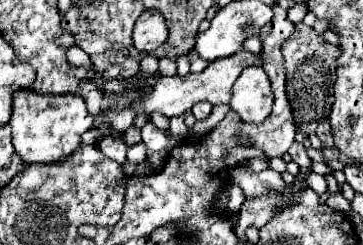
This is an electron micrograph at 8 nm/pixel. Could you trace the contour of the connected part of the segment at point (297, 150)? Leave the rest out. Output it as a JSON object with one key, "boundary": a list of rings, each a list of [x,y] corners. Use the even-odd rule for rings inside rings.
{"boundary":[[[294,141],[294,143],[292,143],[292,147],[288,149],[288,153],[290,153],[292,161],[296,161],[300,167],[306,167],[308,163],[312,163],[312,161],[310,161],[310,157],[306,155],[306,147],[304,147],[302,143],[298,143],[298,141]]]}

